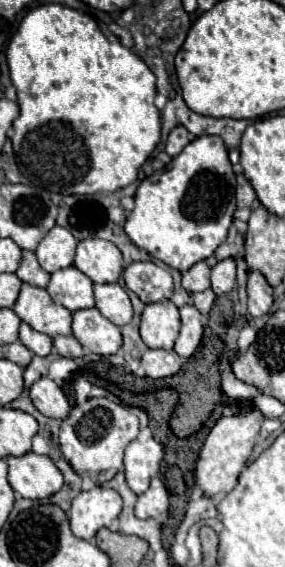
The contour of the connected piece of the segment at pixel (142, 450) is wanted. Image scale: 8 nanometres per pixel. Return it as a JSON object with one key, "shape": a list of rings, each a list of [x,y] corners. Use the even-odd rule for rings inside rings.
{"shape":[[[149,439],[145,443],[131,441],[125,449],[125,479],[133,493],[141,495],[149,487],[149,481],[159,473],[163,459],[163,447]]]}

